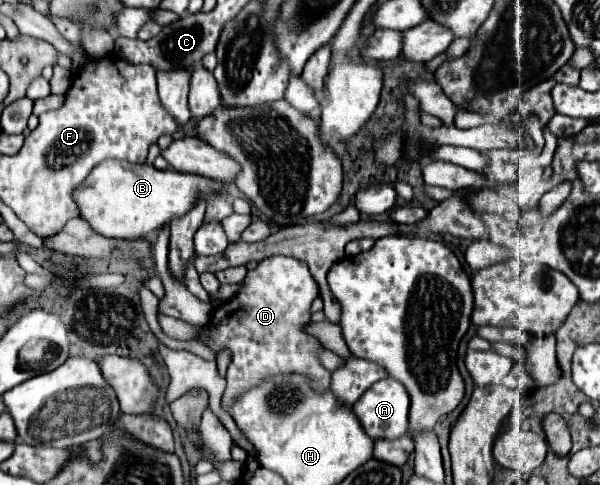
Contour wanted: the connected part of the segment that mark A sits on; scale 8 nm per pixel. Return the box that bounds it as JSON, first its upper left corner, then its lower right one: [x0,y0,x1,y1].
[353,377,409,439]

